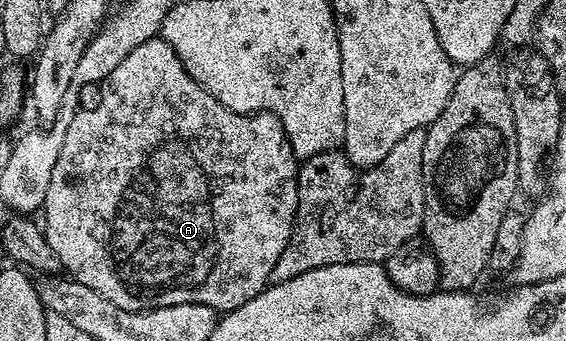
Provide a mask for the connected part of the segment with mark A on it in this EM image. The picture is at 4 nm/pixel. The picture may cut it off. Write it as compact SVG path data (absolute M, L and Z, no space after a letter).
M163 36L149 39L145 44L141 44L141 48L133 48L133 52L129 52L129 56L125 56L121 60L121 64L117 64L117 68L113 68L113 72L106 82L102 83L102 87L103 94L107 98L107 186L97 186L99 190L95 188L95 190L89 190L87 194L69 194L69 184L67 186L63 184L63 178L65 178L67 170L65 170L65 164L61 164L63 168L53 170L53 177L49 179L49 192L45 192L45 200L43 201L43 209L41 211L41 218L44 218L42 218L43 234L49 240L49 248L53 248L53 252L57 252L57 260L60 267L74 281L85 284L85 288L93 288L93 292L105 296L105 300L109 300L109 304L117 304L117 308L125 308L126 310L154 310L157 306L172 306L173 304L205 304L209 308L216 310L216 312L226 312L241 308L241 304L253 300L253 296L257 296L261 291L266 290L271 282L273 264L277 264L281 252L285 252L285 244L289 244L291 239L291 233L295 227L295 213L299 203L300 163L297 161L293 148L289 144L287 133L279 117L266 112L238 114L229 108L225 108L225 104L221 104L212 94L205 92L205 88L201 88L201 84L197 84L197 80L193 80L193 76L189 76L189 72L181 64L177 52L167 43L166 37Z

